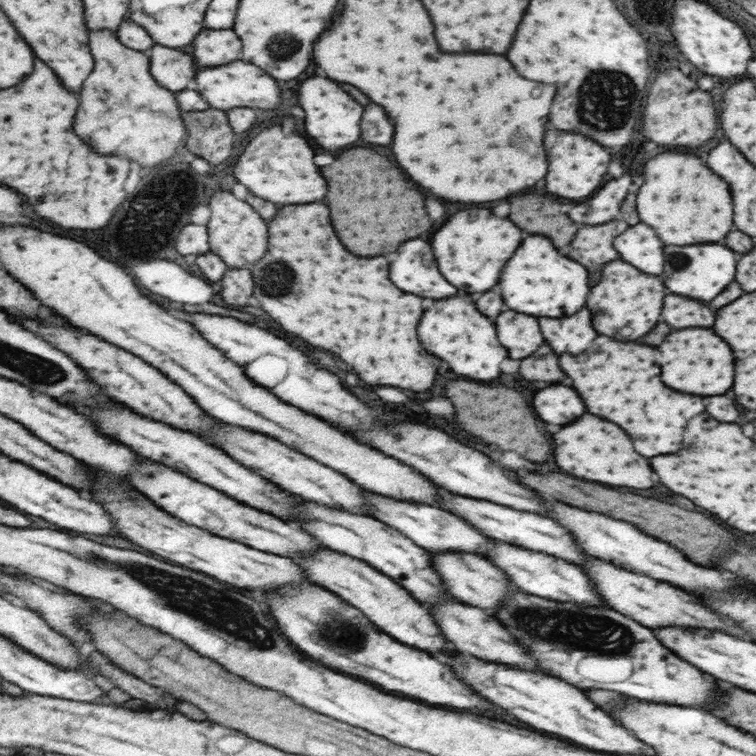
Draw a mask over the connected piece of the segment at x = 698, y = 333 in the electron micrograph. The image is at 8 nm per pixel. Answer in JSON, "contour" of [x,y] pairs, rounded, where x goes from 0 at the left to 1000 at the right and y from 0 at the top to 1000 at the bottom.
{"contour":[[[903,434],[888,439],[869,460],[874,460],[874,481],[880,481],[880,508],[896,513],[896,519],[911,519],[922,524],[948,524],[967,513],[970,503],[970,471],[964,458],[940,439],[940,434]]]}

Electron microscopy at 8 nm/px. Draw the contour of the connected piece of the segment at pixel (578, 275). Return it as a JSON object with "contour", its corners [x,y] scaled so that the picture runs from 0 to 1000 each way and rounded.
{"contour":[[[700,312],[694,323],[684,331],[684,339],[668,349],[668,360],[663,360],[663,394],[668,405],[679,413],[694,413],[702,418],[726,418],[742,421],[761,415],[776,394],[776,357],[734,333],[729,320],[718,312]]]}

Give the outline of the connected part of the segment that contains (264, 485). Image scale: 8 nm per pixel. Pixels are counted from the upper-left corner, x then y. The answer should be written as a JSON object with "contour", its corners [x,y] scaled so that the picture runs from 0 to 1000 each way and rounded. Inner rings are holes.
{"contour":[[[142,540],[142,542],[134,542],[128,553],[131,553],[128,561],[136,566],[139,574],[147,574],[163,587],[171,587],[179,598],[194,606],[202,606],[218,616],[234,619],[237,624],[245,624],[247,630],[255,630],[258,635],[266,635],[269,640],[292,646],[292,651],[303,651],[308,661],[319,661],[321,667],[335,667],[335,672],[345,672],[345,677],[356,677],[358,683],[372,683],[372,688],[403,688],[403,683],[398,683],[396,659],[374,651],[361,638],[340,630],[329,619],[321,619],[308,606],[303,606],[303,601],[274,587],[258,574],[226,566],[224,561],[202,558],[187,548],[176,548],[168,540]]]}

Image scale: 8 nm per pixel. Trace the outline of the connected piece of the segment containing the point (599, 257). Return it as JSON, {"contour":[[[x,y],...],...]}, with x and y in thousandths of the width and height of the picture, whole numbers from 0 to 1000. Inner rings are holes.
{"contour":[[[808,291],[806,296],[795,299],[774,299],[763,307],[763,317],[758,317],[758,328],[750,331],[758,344],[769,344],[779,360],[784,360],[784,376],[792,373],[792,360],[800,347],[819,344],[819,336],[811,331],[808,317],[829,302],[827,294]]]}

